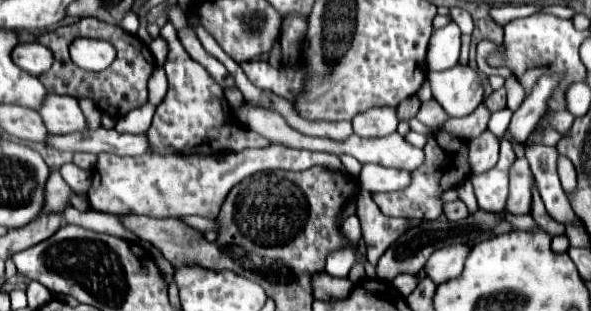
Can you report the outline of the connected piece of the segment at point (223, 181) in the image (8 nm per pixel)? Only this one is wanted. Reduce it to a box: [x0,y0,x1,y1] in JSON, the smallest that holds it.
[88,144,346,218]

